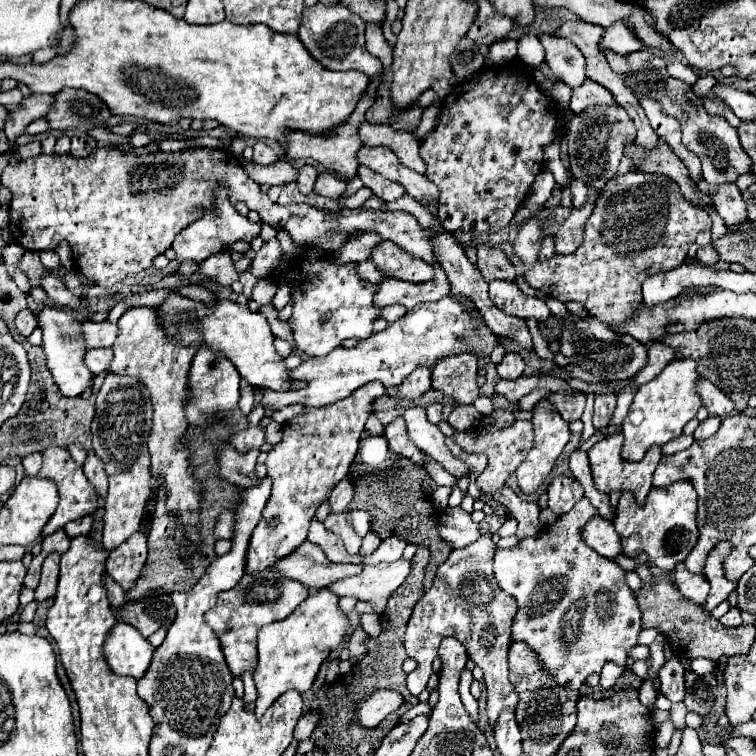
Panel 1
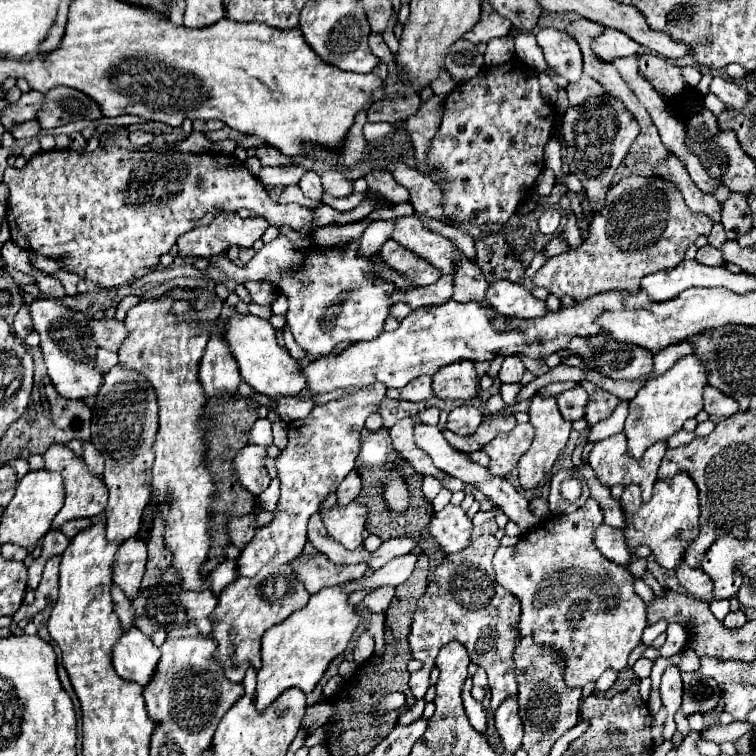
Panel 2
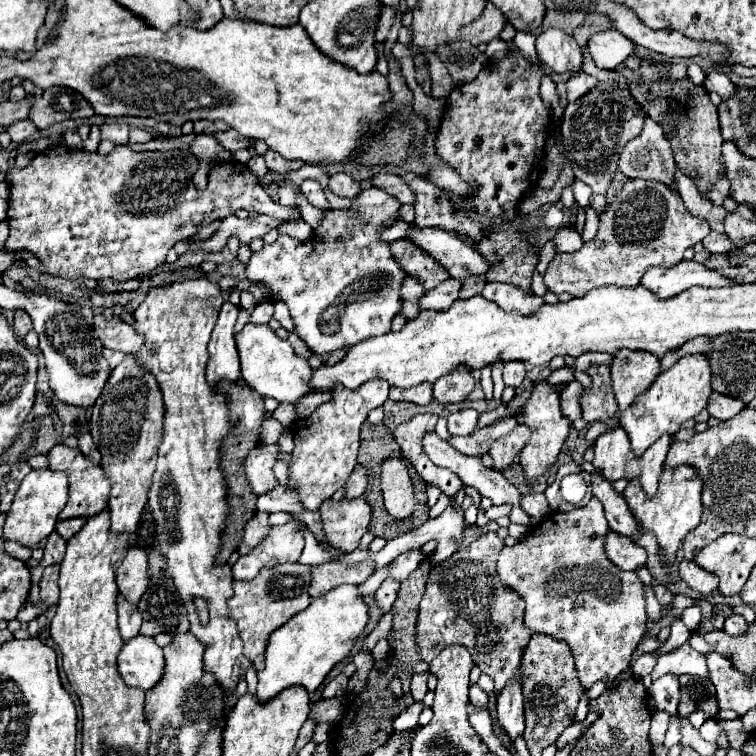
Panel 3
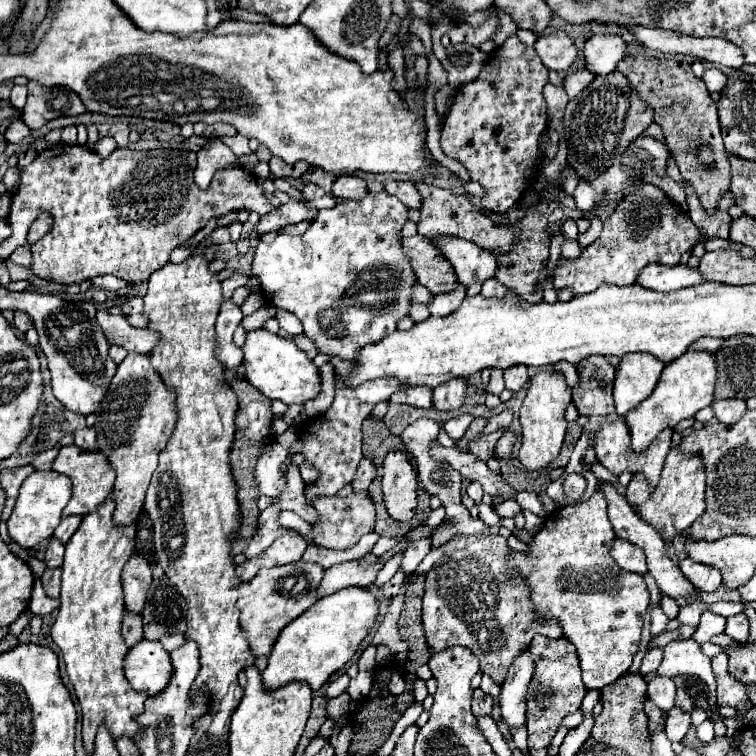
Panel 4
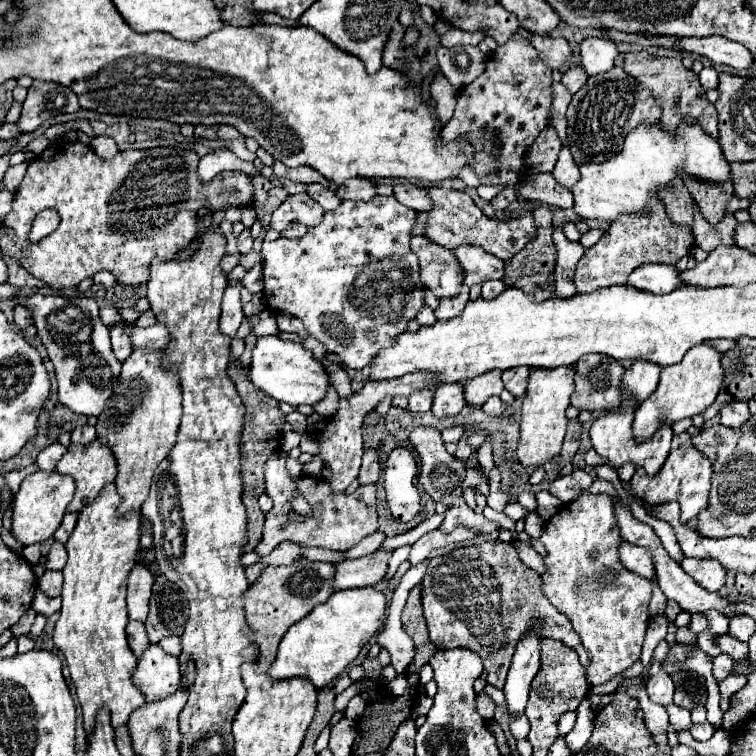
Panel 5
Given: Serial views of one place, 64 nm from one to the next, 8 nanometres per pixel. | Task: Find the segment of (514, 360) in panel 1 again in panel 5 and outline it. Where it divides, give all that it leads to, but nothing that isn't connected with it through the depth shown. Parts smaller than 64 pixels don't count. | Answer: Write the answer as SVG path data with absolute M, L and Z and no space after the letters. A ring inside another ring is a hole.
M528 366L508 368L508 370L502 374L502 382L504 382L506 390L508 390L512 396L524 396L526 384L528 384L528 374L530 374L530 368L528 368Z

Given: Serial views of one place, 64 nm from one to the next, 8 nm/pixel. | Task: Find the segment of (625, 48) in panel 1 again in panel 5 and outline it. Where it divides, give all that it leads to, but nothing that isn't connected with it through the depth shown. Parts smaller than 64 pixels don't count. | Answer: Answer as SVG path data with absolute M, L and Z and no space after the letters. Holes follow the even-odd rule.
M586 38L580 44L580 58L582 58L580 64L588 76L608 72L614 66L616 56L618 56L618 48L612 40Z

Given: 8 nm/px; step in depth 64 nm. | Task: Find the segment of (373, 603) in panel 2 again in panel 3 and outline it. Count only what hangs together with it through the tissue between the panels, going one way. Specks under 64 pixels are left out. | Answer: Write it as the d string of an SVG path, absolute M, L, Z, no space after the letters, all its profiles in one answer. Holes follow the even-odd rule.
M388 578L388 580L376 590L374 598L376 598L378 606L380 606L384 612L388 612L388 610L392 608L392 604L394 604L394 600L396 600L396 596L398 596L398 588L400 588L400 582L394 580L394 578Z

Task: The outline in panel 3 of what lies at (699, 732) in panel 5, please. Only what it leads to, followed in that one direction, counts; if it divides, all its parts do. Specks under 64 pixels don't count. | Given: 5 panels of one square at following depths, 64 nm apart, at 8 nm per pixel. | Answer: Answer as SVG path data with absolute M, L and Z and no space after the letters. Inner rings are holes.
M708 718L708 720L700 726L700 736L702 736L704 740L708 740L708 742L716 742L718 734L720 734L720 724L714 722L712 718Z

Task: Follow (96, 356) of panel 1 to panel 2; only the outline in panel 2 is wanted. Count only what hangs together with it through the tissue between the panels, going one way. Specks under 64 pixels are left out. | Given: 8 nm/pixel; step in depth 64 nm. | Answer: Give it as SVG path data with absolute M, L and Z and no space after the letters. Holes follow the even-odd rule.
M98 348L96 364L100 364L100 370L106 374L106 372L110 372L110 370L118 364L118 354L116 354L116 352L110 352L110 350Z

